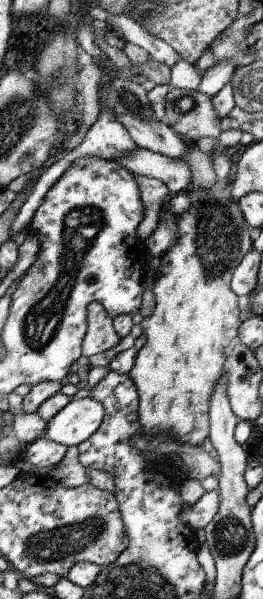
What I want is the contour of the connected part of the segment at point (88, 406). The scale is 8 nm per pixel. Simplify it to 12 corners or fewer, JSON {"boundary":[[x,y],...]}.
{"boundary":[[96,398],[71,399],[45,437],[78,446],[102,425]]}

